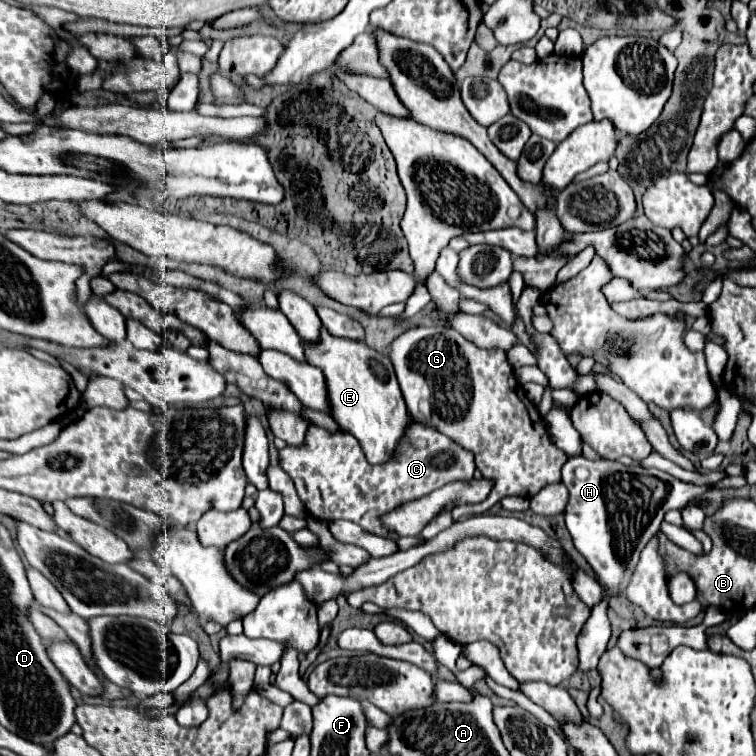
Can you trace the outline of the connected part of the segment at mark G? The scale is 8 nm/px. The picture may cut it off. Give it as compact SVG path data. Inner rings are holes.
M417 326L405 330L399 338L393 340L389 358L395 366L411 420L425 426L433 426L465 450L473 452L477 470L487 480L493 480L493 488L483 502L463 504L451 512L453 522L465 516L479 516L505 496L533 498L547 484L561 482L561 466L565 464L567 456L549 440L545 424L541 422L535 406L525 400L525 392L519 386L503 350L481 350L447 326Z

